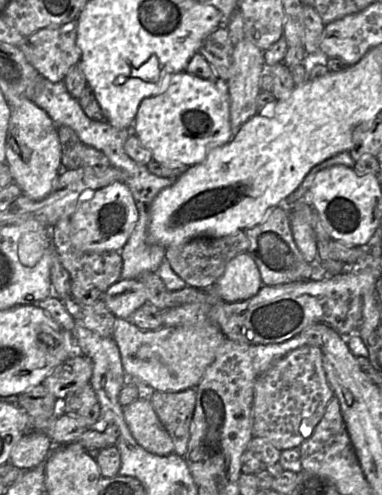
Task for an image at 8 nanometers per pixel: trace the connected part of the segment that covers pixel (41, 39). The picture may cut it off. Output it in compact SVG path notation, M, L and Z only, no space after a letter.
M77 20L60 26L50 26L38 30L25 39L18 48L38 73L51 82L63 81L70 68L79 63L81 52L76 44Z

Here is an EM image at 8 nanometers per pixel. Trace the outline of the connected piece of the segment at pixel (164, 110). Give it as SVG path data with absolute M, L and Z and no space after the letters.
M185 71L166 75L164 89L141 100L134 135L151 152L152 161L171 168L190 168L233 137L229 95L219 91L215 83Z

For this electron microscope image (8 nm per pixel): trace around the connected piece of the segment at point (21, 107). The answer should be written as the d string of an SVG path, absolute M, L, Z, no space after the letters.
M19 98L15 106L11 106L11 116L6 135L6 163L10 168L14 183L25 195L33 200L41 200L53 189L61 172L61 149L57 127L49 115L30 99Z

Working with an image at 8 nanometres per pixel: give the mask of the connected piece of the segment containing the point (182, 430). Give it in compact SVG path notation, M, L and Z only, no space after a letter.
M196 389L178 392L153 392L150 403L170 435L174 453L184 457L191 436L191 422L196 406Z

